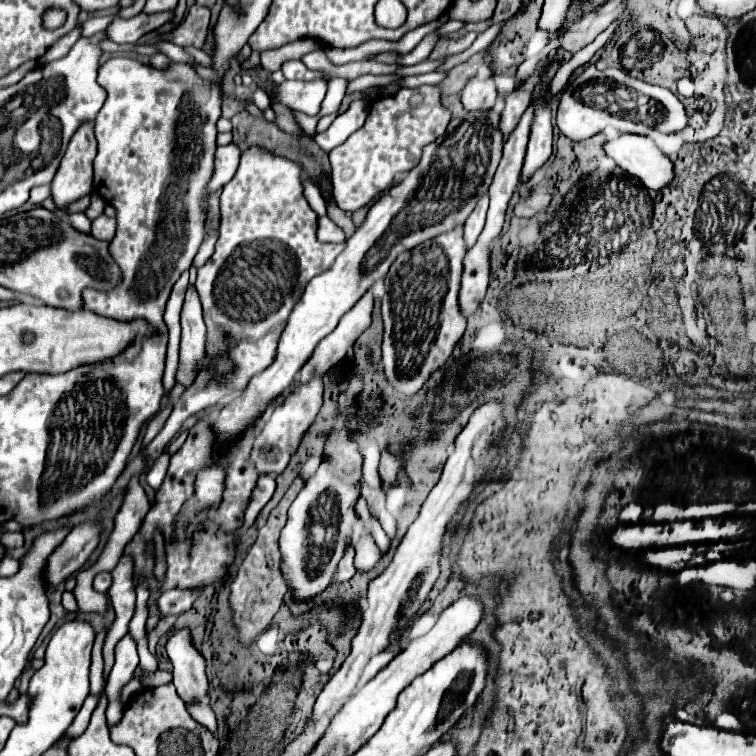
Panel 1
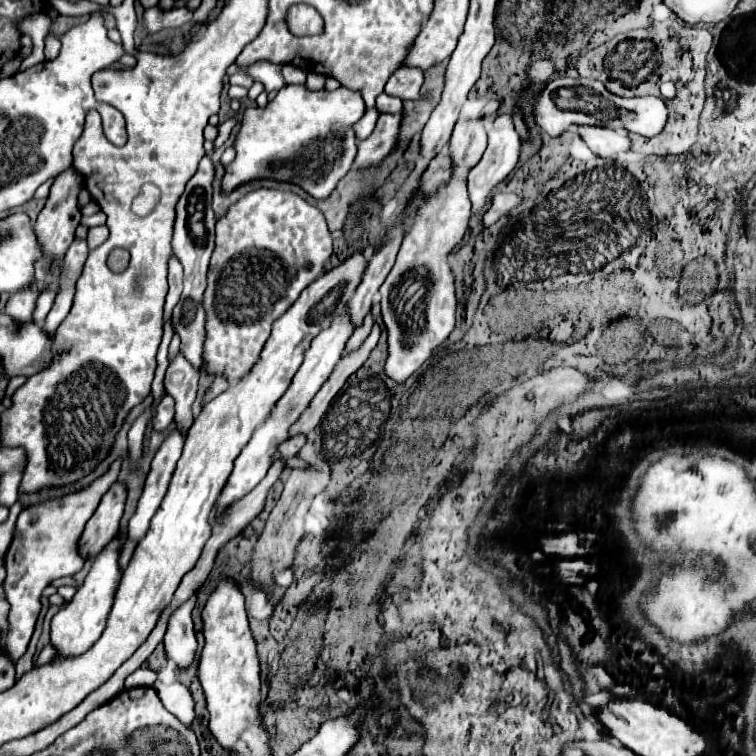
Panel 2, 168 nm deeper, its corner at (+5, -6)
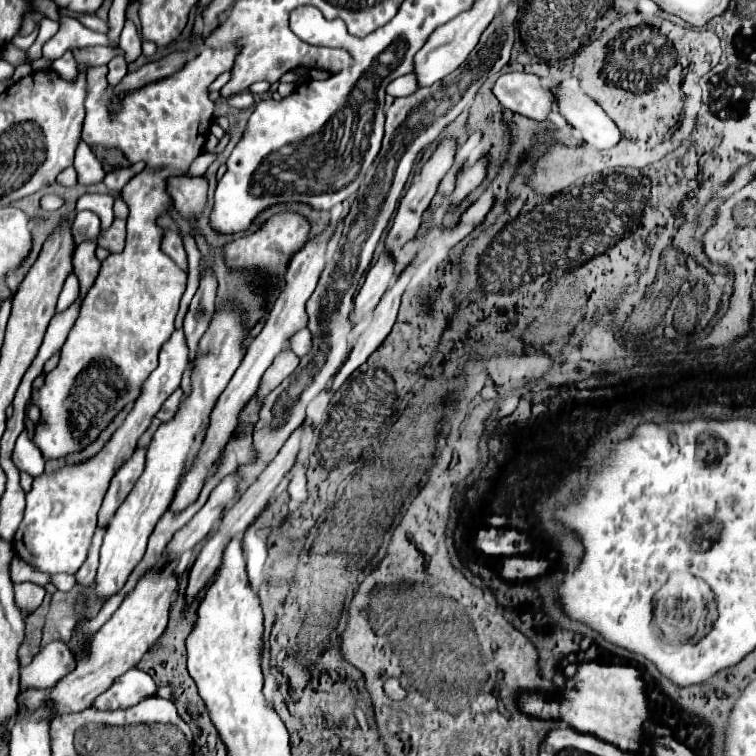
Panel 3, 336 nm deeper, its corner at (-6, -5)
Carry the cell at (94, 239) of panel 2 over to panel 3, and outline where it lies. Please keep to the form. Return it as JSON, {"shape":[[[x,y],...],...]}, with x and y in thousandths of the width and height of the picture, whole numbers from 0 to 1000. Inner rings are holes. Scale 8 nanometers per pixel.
{"shape":[[[152,290],[147,295],[147,300],[142,300],[136,308],[131,308],[128,313],[131,327],[139,327],[142,332],[163,332],[163,321],[165,321],[165,292],[163,290]]]}

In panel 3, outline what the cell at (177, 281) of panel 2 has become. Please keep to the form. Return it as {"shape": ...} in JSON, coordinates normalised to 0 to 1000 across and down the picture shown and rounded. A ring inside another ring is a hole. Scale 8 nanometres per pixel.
{"shape":[[[221,306],[221,308],[218,308],[218,313],[216,313],[216,332],[247,361],[247,353],[250,353],[247,335],[245,335],[245,329],[242,329],[239,313],[237,313],[231,306]]]}

